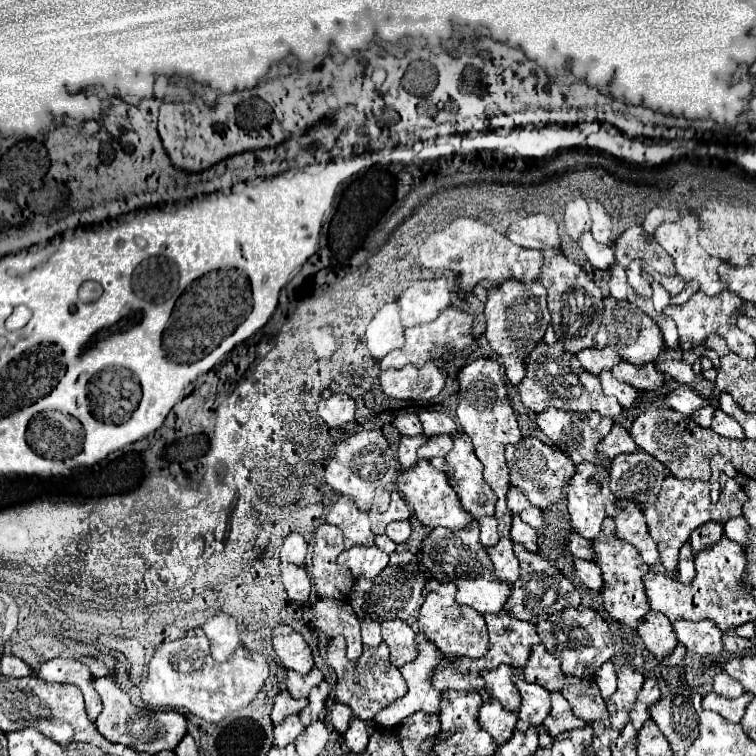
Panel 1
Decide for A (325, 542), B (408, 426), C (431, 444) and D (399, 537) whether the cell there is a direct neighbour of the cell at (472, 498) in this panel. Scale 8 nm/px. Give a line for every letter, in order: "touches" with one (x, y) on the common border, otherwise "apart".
A: apart
B: apart
C: touches (451, 447)
D: apart

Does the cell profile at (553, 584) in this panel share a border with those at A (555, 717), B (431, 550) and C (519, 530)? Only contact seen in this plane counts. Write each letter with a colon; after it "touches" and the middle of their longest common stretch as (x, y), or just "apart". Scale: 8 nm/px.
A: apart
B: touches (508, 597)
C: touches (524, 547)

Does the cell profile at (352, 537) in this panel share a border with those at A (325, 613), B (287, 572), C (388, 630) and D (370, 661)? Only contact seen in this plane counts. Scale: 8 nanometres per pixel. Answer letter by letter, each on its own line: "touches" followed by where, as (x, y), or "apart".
A: apart
B: apart
C: apart
D: apart

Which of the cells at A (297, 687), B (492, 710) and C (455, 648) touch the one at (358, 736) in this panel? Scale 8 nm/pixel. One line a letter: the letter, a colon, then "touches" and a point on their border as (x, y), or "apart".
A: apart
B: apart
C: apart

